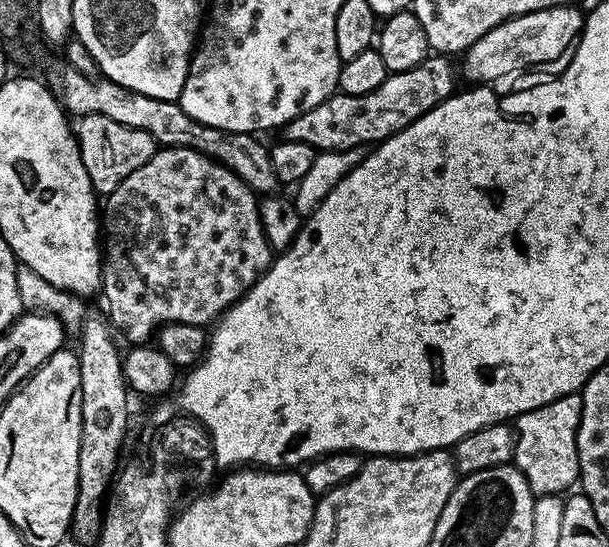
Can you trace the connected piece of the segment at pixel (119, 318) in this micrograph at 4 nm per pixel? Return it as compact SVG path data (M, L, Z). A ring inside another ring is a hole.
M161 147L134 174L127 176L117 188L107 193L108 205L102 208L102 297L108 303L107 319L121 337L125 336L129 345L147 344L166 324L199 324L211 325L220 319L245 292L251 290L254 282L268 269L274 259L272 248L264 233L260 221L260 206L257 193L247 188L226 166L222 166L210 156L204 156L192 148Z

